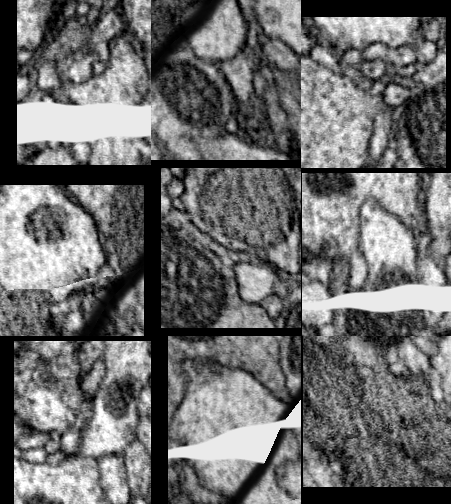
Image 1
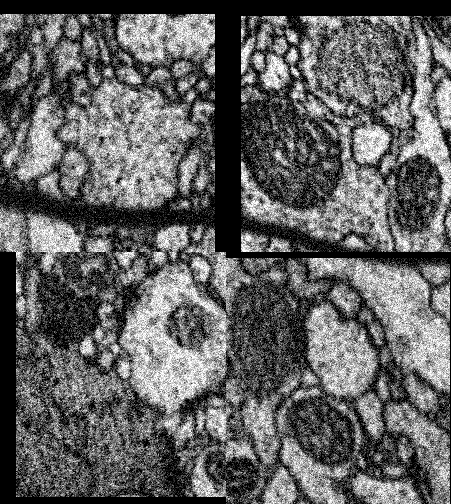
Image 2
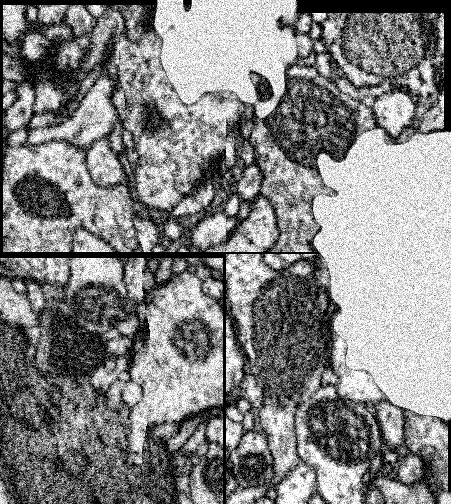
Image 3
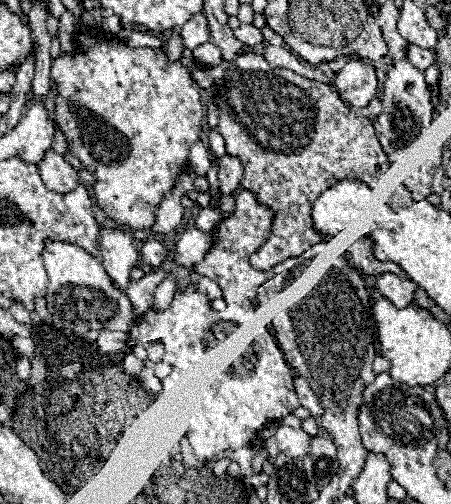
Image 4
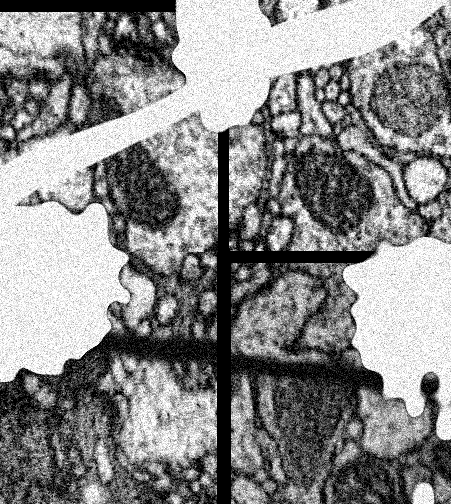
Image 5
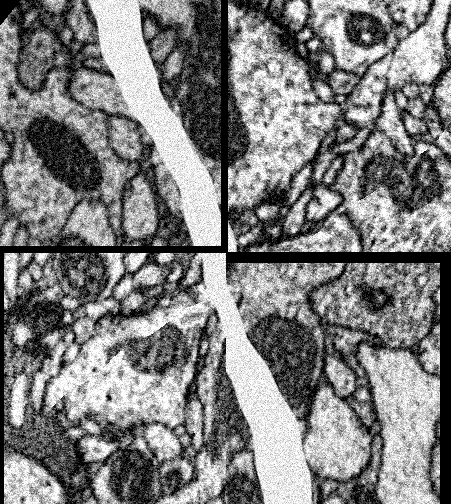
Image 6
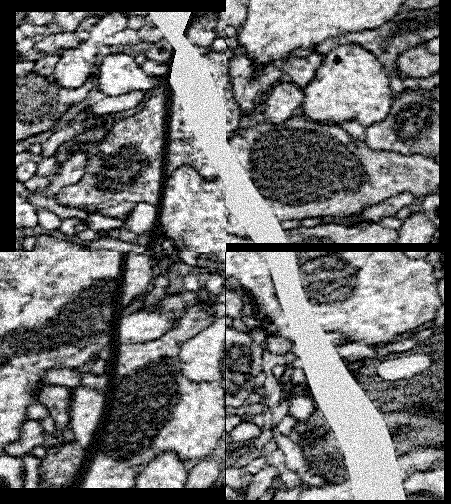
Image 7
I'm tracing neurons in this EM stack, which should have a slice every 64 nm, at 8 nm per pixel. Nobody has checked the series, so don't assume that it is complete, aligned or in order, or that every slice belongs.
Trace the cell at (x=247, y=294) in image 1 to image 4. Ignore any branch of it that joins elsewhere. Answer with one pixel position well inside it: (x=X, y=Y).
(x=358, y=84)

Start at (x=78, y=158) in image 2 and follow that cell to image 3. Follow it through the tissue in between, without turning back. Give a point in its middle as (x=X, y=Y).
(x=116, y=140)

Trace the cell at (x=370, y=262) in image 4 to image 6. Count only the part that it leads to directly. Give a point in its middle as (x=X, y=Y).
(x=346, y=341)

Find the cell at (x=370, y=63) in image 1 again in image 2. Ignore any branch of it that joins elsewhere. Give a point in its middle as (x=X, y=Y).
(x=189, y=82)

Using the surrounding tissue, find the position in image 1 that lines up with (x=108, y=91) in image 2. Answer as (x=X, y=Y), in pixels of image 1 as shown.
(x=303, y=67)

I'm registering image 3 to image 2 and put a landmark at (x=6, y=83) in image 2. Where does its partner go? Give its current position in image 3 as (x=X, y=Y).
(x=68, y=53)

